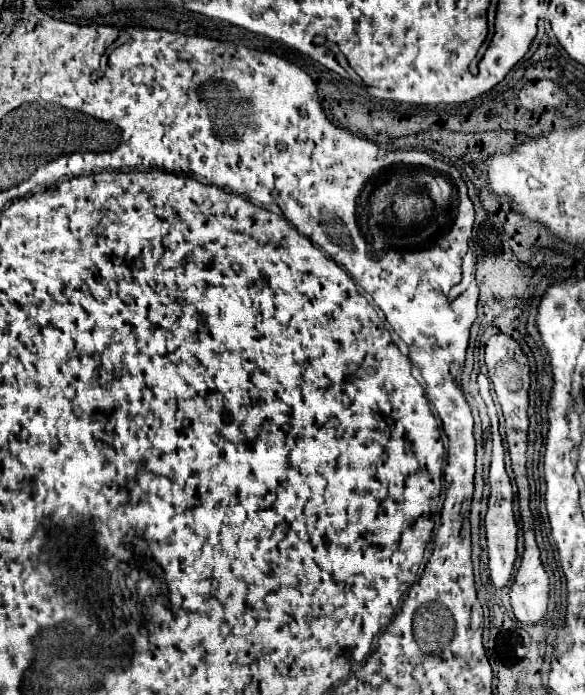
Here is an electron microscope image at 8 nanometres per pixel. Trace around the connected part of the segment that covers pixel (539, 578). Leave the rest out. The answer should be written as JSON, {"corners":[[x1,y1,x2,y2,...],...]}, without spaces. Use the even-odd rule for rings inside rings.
{"corners":[[525,528,523,556,509,588,511,608,519,622,539,622,549,602,549,576,539,560,539,548,533,528]]}

